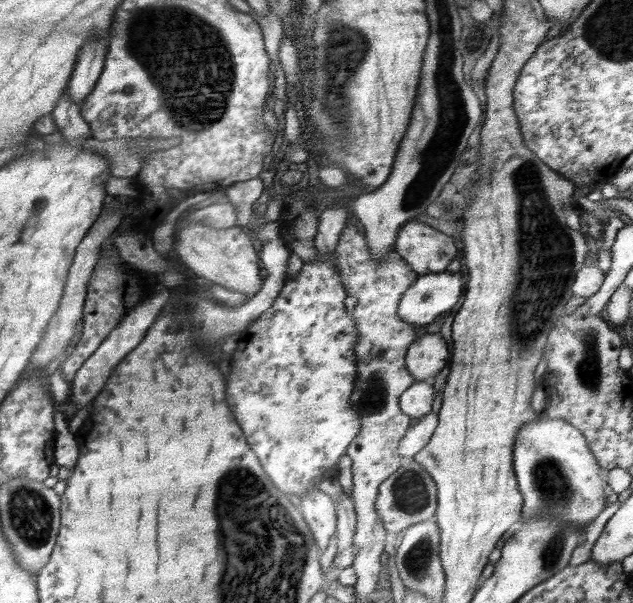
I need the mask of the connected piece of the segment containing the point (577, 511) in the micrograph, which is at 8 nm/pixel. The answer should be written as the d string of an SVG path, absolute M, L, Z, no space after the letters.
M541 414L519 428L513 444L513 469L518 488L523 494L524 504L521 518L531 516L551 516L565 520L573 528L585 532L589 525L605 508L607 496L611 493L606 477L600 473L601 467L591 453L583 434L565 419L551 419Z

